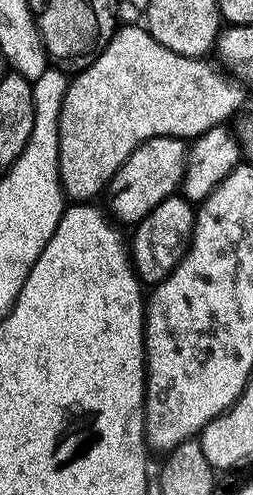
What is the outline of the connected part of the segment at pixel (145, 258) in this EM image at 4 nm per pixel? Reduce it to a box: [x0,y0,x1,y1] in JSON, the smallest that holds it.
[128,195,195,286]

